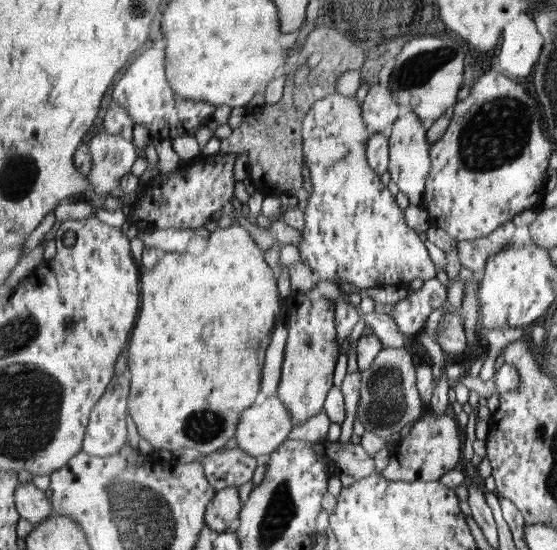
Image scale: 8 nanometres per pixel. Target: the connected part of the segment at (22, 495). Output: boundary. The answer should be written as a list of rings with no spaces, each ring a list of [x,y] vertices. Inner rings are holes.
[[[24,483],[17,486],[16,507],[22,518],[33,526],[38,526],[52,516],[50,500],[34,483]]]

